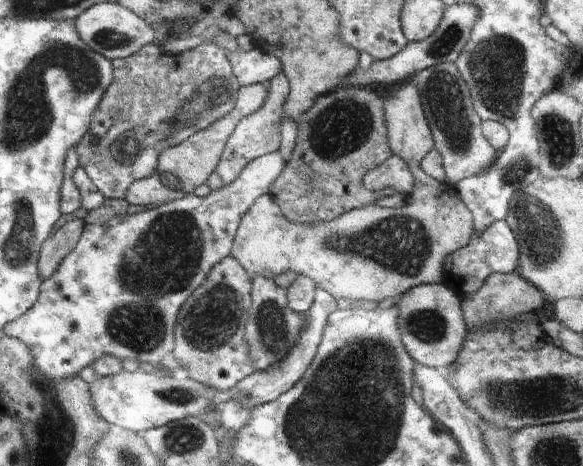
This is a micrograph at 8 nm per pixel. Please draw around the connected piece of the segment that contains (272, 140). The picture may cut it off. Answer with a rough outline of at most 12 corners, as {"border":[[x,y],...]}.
{"border":[[284,74],[266,102],[242,118],[216,166],[224,184],[261,155],[279,151],[289,96]]}

